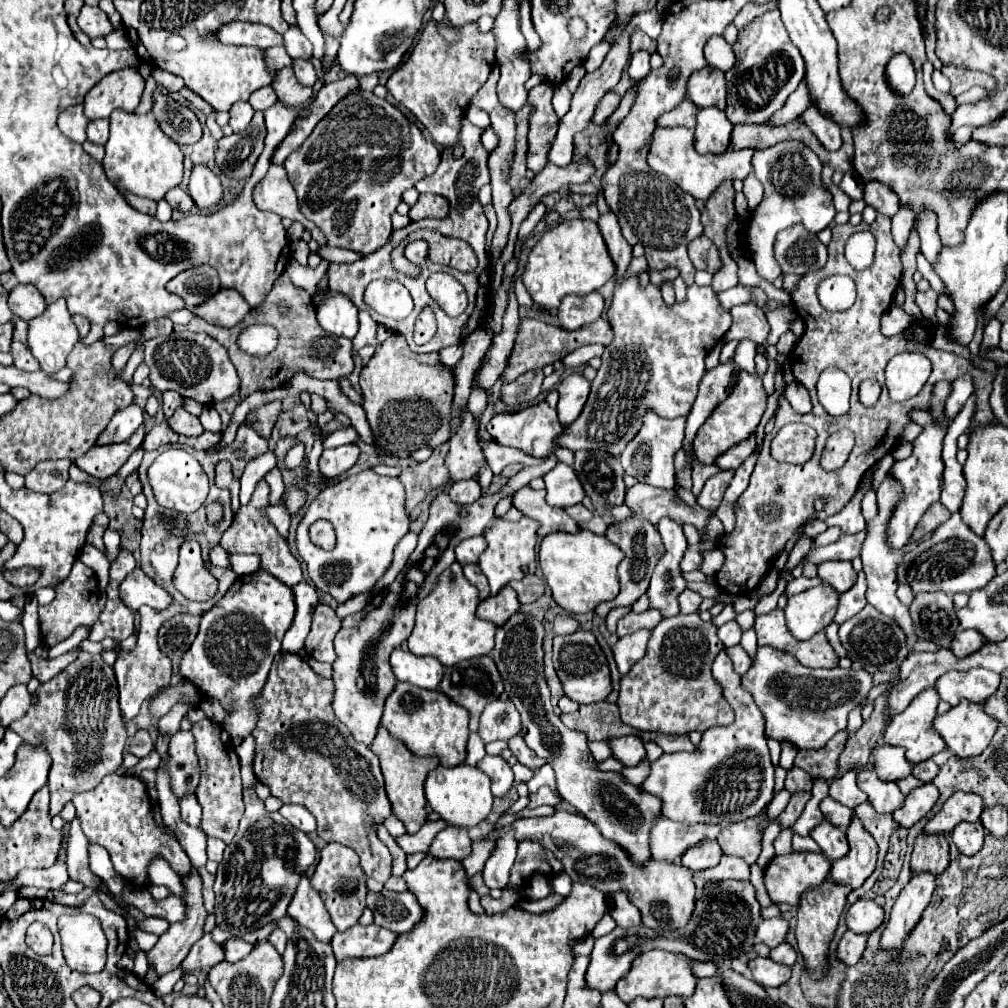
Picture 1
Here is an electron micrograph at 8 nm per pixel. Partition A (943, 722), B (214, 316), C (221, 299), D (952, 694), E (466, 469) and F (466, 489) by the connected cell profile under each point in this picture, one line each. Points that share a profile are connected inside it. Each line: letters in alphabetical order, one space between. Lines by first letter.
A
B C
D
E
F

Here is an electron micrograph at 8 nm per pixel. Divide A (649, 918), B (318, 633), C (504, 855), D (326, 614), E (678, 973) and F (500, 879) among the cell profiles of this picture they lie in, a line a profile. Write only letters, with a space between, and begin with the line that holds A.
A
B D
C F
E

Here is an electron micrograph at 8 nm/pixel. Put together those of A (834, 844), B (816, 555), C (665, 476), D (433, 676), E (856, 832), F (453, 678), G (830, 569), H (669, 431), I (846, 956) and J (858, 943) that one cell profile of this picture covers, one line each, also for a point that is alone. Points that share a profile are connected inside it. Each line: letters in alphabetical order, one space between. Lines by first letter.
A
B
C H
D
E
F
G
I J

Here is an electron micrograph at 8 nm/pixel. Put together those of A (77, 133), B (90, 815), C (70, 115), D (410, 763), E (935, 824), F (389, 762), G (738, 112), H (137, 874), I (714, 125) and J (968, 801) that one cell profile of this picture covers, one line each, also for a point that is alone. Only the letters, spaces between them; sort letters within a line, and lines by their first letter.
A C
B H
D F
E J
G
I

